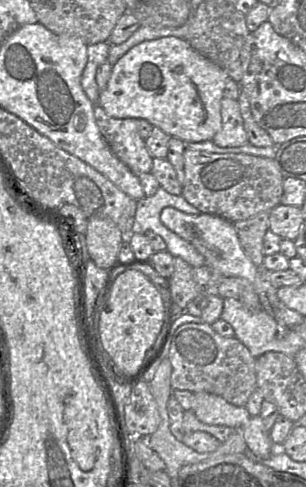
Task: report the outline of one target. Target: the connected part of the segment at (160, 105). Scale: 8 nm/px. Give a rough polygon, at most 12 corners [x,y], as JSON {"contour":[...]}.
{"contour":[[184,38],[134,46],[95,106],[213,140],[229,75]]}

